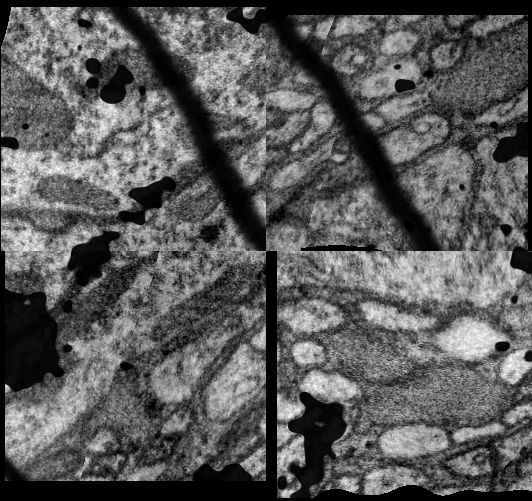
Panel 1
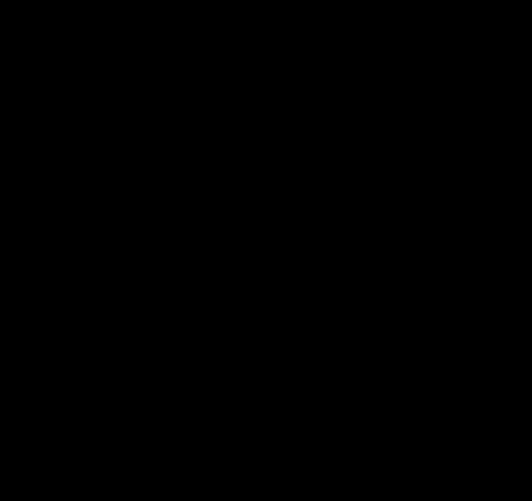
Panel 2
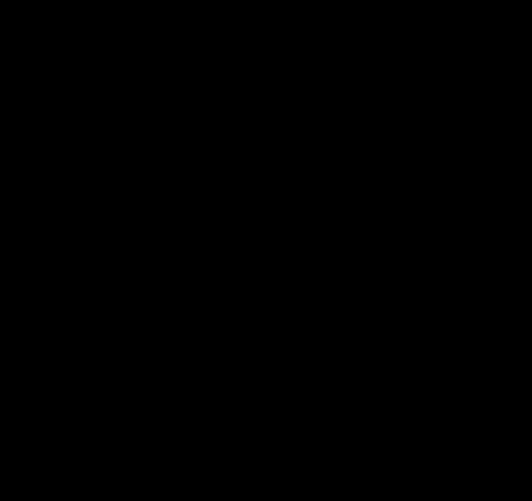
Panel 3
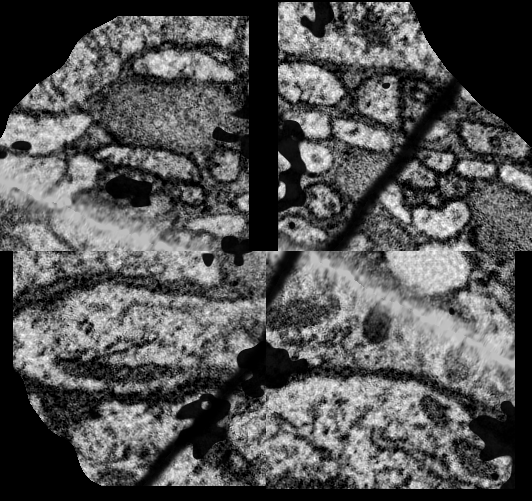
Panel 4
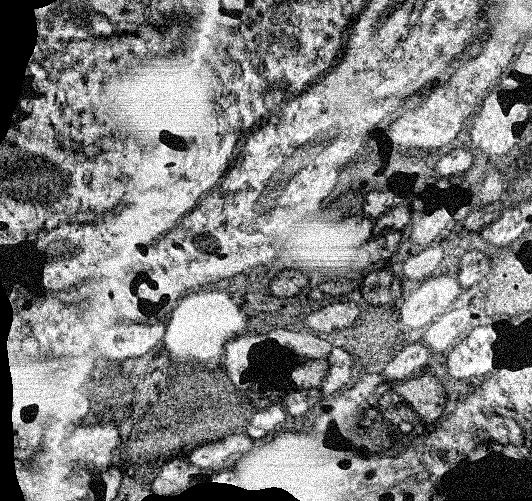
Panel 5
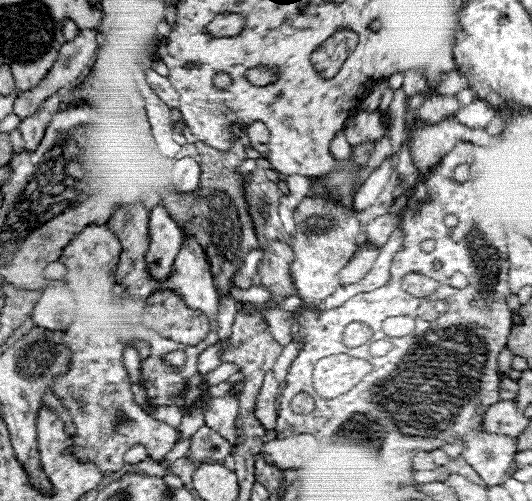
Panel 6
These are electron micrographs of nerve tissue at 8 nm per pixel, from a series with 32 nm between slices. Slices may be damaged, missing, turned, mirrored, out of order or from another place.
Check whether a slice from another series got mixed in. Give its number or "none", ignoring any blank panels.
6

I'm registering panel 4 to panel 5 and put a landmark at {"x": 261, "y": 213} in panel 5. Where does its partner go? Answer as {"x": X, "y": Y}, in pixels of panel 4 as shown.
{"x": 311, "y": 308}

